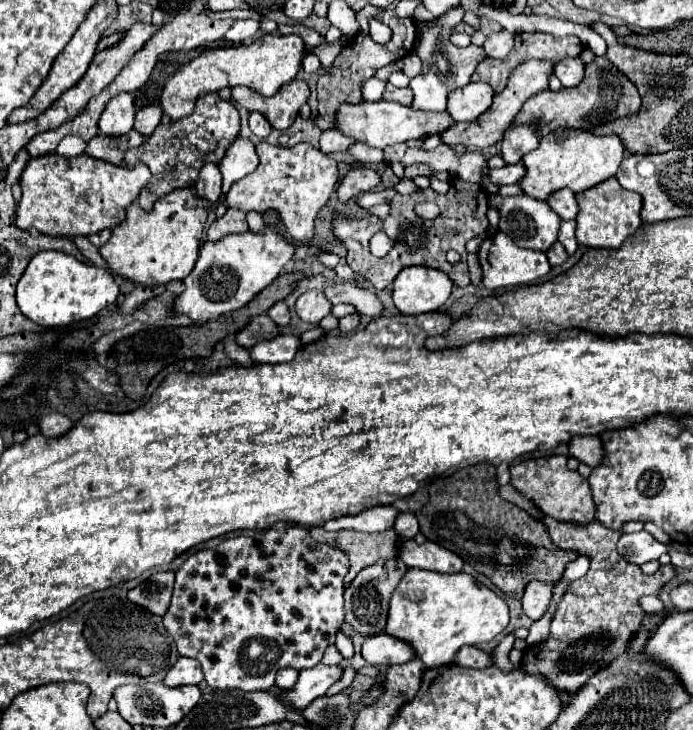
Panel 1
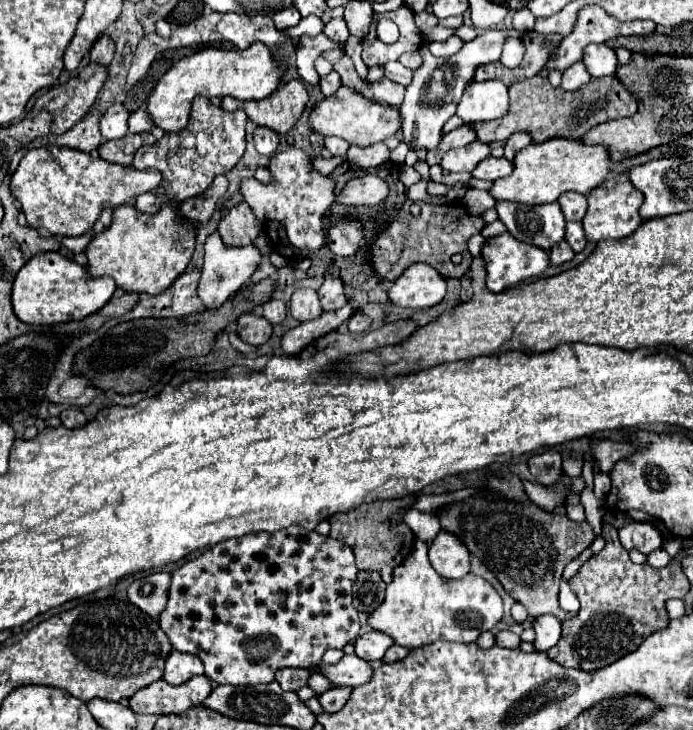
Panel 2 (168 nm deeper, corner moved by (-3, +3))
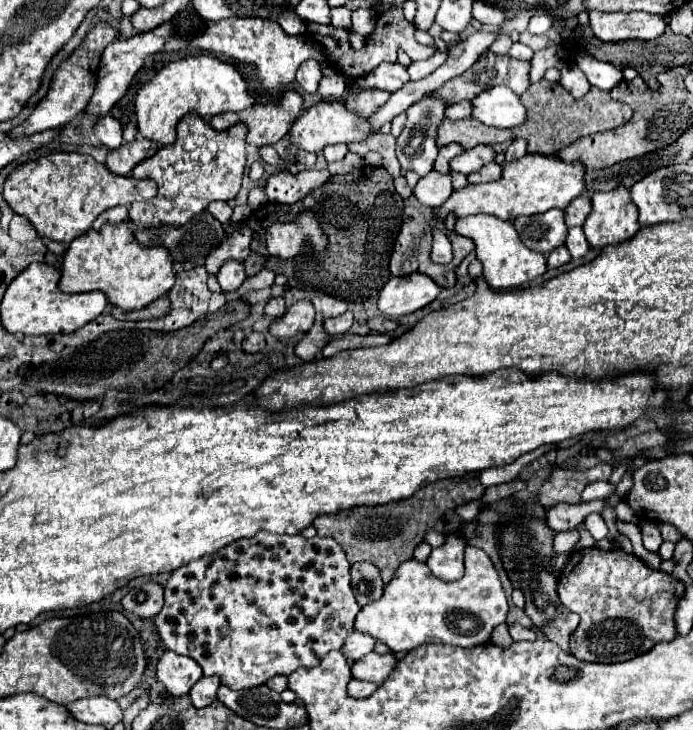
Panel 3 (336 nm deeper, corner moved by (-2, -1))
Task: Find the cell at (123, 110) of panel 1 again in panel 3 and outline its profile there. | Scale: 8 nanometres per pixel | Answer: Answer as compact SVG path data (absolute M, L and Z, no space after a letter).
M104 116L98 120L98 124L94 126L94 134L96 138L108 148L108 150L114 150L118 146L122 146L122 126L120 122L114 118L114 116Z

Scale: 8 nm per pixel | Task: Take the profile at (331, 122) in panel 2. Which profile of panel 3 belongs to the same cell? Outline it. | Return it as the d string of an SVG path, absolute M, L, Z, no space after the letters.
M322 102L308 108L292 124L292 128L288 132L290 144L296 146L296 148L302 148L302 150L308 150L308 152L320 152L324 146L338 144L338 142L344 142L344 144L362 142L368 136L370 136L370 126L368 126L366 118L362 118L362 116L358 116L354 112L348 112L344 104L322 104Z

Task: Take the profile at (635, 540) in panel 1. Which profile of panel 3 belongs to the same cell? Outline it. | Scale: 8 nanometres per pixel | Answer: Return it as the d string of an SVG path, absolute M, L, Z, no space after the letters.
M640 520L642 526L642 540L644 540L644 548L648 552L656 552L662 544L662 536L660 536L660 528L656 522L648 522L648 520Z

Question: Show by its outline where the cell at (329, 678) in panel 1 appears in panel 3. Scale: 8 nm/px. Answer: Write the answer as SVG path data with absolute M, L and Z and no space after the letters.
M372 652L352 664L352 674L358 680L382 684L384 680L388 680L388 676L396 668L396 664L398 664L398 658L392 652L388 652L388 654Z

